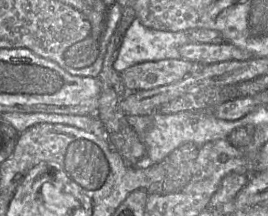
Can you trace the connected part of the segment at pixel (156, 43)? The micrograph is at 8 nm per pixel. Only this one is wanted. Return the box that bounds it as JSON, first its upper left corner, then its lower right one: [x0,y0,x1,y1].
[113,17,189,73]

